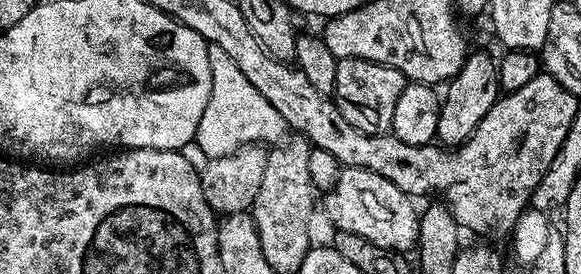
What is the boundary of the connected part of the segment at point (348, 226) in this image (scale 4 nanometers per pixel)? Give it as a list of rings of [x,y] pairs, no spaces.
[[[342,167],[333,189],[325,196],[325,212],[332,226],[339,232],[359,234],[375,246],[383,246],[392,252],[402,254],[417,247],[417,222],[419,208],[414,201],[395,182],[387,182],[383,174],[375,174],[362,168]]]

